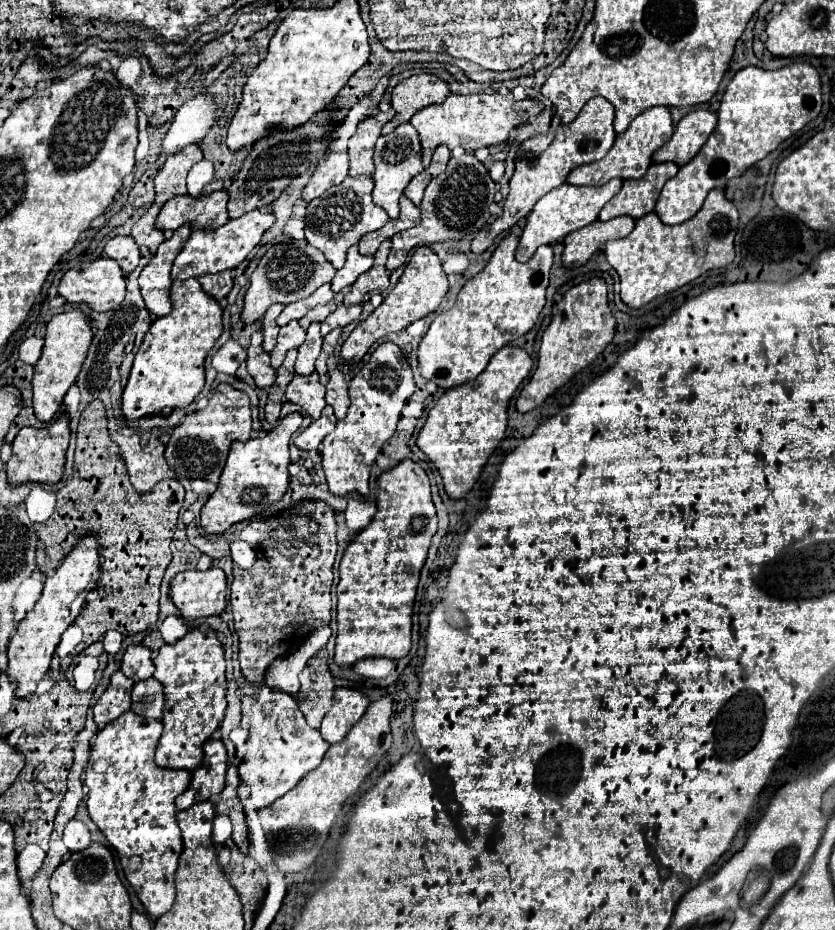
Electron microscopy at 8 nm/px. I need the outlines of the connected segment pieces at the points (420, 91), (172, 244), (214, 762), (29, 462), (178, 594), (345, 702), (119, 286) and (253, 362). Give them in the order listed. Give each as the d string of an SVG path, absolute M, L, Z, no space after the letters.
M434 74L410 76L408 80L402 80L392 90L390 104L396 112L394 120L398 124L408 122L418 110L432 106L432 104L442 104L442 100L446 100L448 94L450 94L448 84Z
M184 224L182 228L174 230L158 248L154 258L148 262L148 266L140 272L140 292L144 298L144 304L148 312L154 318L162 318L170 312L170 270L174 264L174 258L178 256L180 248L188 242L188 236L192 234L190 224Z
M222 740L204 742L204 760L200 768L192 772L190 786L176 798L176 808L186 810L196 802L204 802L214 794L220 794L224 788L224 776L228 768L228 756Z
M58 416L46 428L22 428L16 440L12 442L12 456L6 462L8 482L12 486L20 486L28 482L38 482L38 484L60 482L64 472L64 462L66 462L68 440L70 440L70 428L66 416Z
M220 568L180 572L170 580L170 596L184 620L218 616L226 608L226 574Z
M336 688L332 710L326 714L320 734L328 744L344 740L348 730L362 718L370 704L370 698L352 688Z
M98 258L94 262L88 262L84 270L68 270L58 284L58 294L68 304L86 304L94 312L108 312L124 300L126 282L124 274L120 272L120 266L112 258Z
M262 332L252 334L252 344L248 346L248 372L258 388L270 388L276 380L276 370L270 366L270 354L262 348Z

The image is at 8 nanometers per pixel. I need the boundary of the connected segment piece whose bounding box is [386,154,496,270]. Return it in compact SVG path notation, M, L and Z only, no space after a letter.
M472 154L450 158L444 174L432 178L424 192L424 200L420 204L420 212L422 212L420 224L416 228L404 230L390 238L392 250L390 250L386 268L396 270L408 264L410 252L418 246L428 246L428 244L446 242L446 240L460 240L466 234L474 234L482 230L490 218L488 208L494 202L494 194L496 194L494 182L480 160L476 160Z

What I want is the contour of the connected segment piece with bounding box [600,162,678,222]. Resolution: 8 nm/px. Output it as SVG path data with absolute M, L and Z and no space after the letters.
M674 162L652 164L644 178L638 180L624 180L622 190L602 208L600 220L612 220L616 216L632 216L642 218L654 210L658 194L666 180L676 176L678 166Z

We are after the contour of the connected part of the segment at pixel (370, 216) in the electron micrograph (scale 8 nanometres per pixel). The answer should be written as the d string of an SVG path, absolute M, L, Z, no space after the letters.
M348 176L342 184L328 188L324 196L314 198L306 206L306 242L322 250L334 268L344 266L346 250L352 244L358 244L366 232L378 230L388 222L388 214L372 202L372 186L374 182L370 176Z

